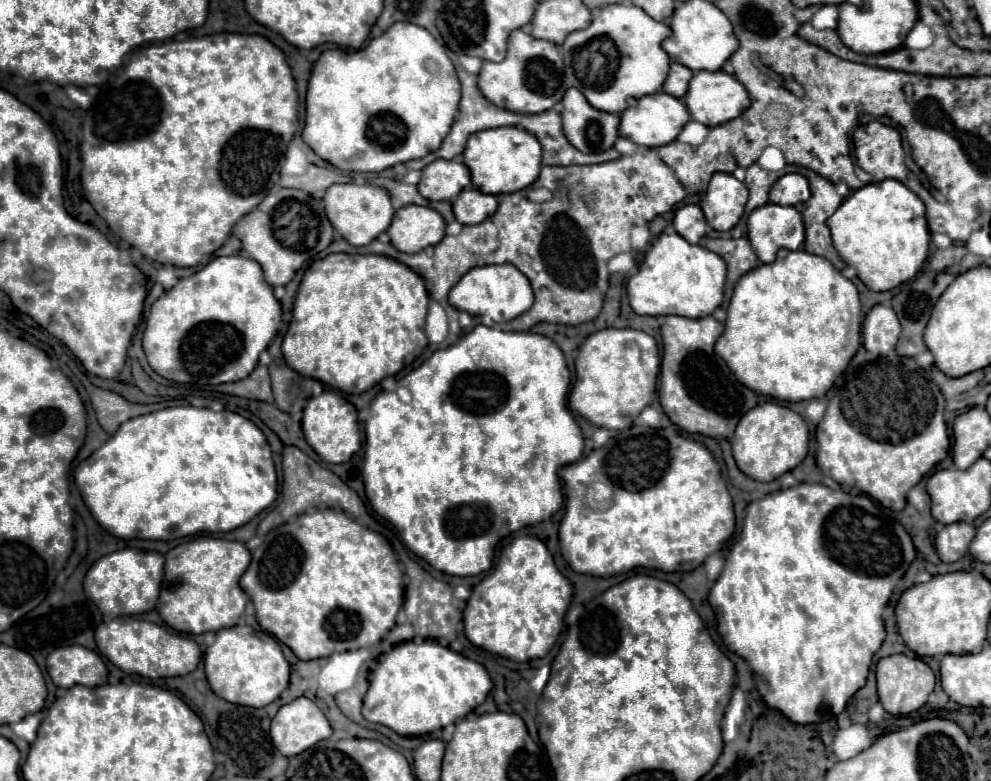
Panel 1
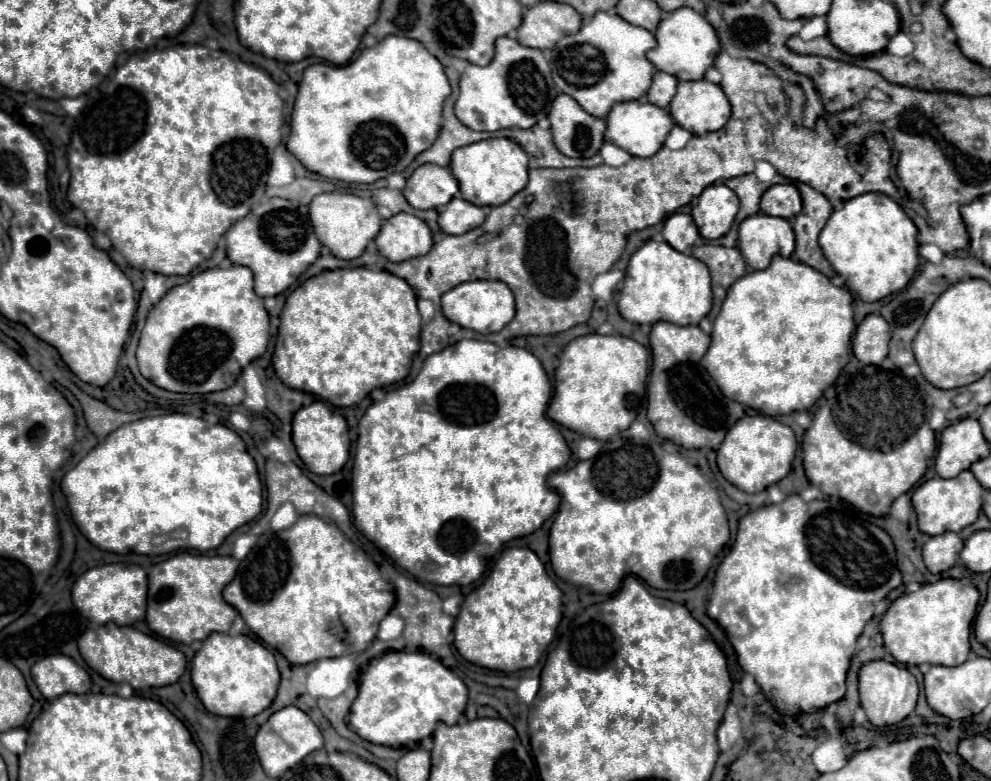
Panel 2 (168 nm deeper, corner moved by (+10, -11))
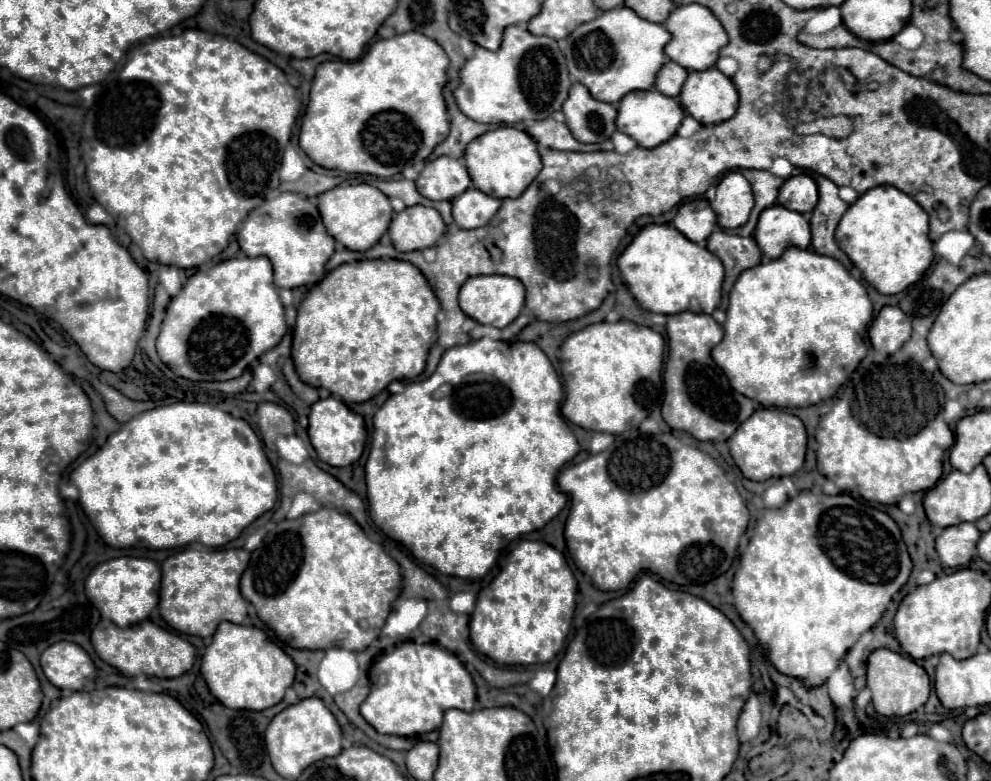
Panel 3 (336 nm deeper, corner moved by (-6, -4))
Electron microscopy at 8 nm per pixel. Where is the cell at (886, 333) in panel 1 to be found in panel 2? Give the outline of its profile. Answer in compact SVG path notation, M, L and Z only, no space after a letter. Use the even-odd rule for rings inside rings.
M880 314L866 316L854 334L854 356L864 364L880 364L888 354L890 338L892 332L888 322Z

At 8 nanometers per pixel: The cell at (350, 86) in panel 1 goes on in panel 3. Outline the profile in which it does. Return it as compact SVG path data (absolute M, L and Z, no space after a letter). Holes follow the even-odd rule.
M416 31L378 39L358 61L320 63L302 119L300 147L320 167L376 177L392 177L406 165L426 161L450 131L442 95L448 67L446 51Z

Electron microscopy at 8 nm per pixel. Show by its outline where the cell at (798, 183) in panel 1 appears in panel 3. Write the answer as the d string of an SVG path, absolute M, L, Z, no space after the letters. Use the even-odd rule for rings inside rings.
M796 175L780 187L778 203L796 213L810 213L818 203L818 187L808 175Z

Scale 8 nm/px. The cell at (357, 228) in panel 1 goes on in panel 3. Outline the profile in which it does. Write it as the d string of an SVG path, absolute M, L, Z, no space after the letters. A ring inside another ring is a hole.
M366 183L338 185L318 195L318 209L328 233L332 233L332 237L350 251L368 251L370 247L374 247L386 233L394 215L388 197L376 187L370 187Z

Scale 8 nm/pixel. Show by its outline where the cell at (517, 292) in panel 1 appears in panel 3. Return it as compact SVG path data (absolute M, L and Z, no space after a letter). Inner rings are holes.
M480 275L480 277L470 277L462 289L460 289L460 307L462 311L476 319L482 325L492 325L492 327L506 327L510 325L518 313L524 307L524 285L520 281L516 281L516 277L508 277L508 275Z

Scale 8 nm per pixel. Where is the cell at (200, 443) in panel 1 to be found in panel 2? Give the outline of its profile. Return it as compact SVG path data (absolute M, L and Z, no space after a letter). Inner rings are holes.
M174 412L128 422L108 434L102 444L94 446L66 472L60 488L66 496L72 520L94 546L116 554L134 552L146 556L176 550L206 553L218 548L236 528L262 512L262 484L246 444L222 423L212 426L206 422L206 414L210 413L203 412L200 417Z

